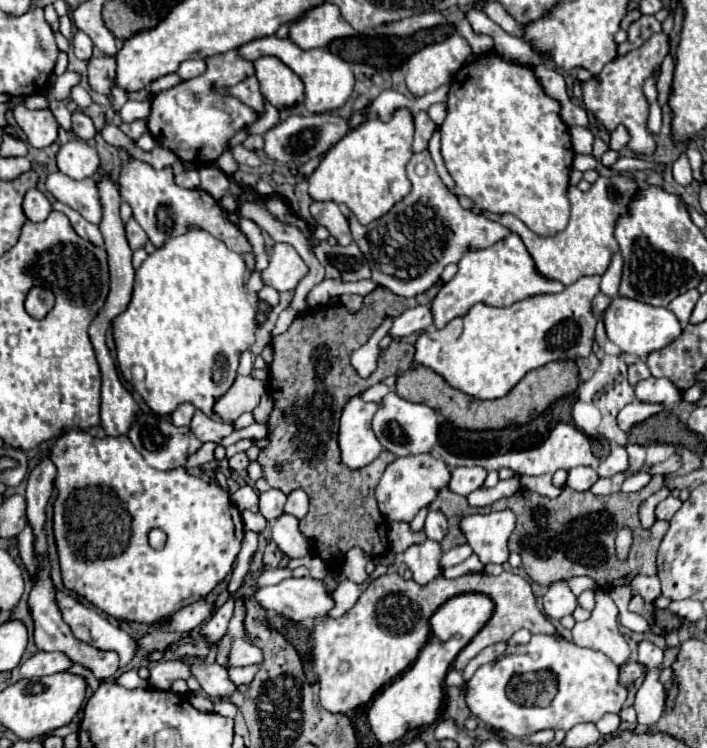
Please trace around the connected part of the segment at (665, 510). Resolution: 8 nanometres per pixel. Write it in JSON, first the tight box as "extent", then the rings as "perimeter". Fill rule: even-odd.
{"extent":[656,496,682,520],"perimeter":[[[668,496],[666,500],[662,500],[662,502],[656,506],[656,518],[658,518],[658,520],[670,520],[680,506],[682,506],[682,502],[680,502],[678,498]]]}

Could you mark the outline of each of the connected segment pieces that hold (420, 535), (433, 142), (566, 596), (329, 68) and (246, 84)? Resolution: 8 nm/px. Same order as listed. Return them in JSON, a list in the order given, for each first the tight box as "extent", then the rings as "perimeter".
[{"extent":[388,522,424,554],"perimeter":[[[392,522],[388,526],[388,542],[390,550],[396,554],[402,554],[408,546],[424,542],[424,530],[412,530],[408,522]]]},{"extent":[428,127,455,190],"perimeter":[[[436,127],[435,131],[433,132],[433,135],[429,141],[428,144],[428,150],[432,156],[432,159],[435,163],[436,170],[438,172],[438,175],[440,176],[441,180],[446,184],[446,186],[453,190],[455,187],[455,182],[453,178],[450,176],[449,172],[447,171],[443,158],[440,153],[440,143],[441,140],[441,134],[438,130],[438,127]]]},{"extent":[544,582,576,620],"perimeter":[[[554,582],[544,594],[544,612],[548,618],[560,620],[566,614],[572,614],[576,608],[576,596],[572,594],[568,582]]]},{"extent":[238,34,354,112],"perimeter":[[[276,34],[256,38],[244,46],[238,48],[238,54],[250,62],[254,62],[260,56],[276,56],[280,58],[292,72],[300,76],[300,80],[306,86],[306,100],[304,106],[310,112],[326,112],[326,110],[338,110],[344,106],[344,102],[350,98],[354,88],[354,74],[340,56],[330,54],[328,50],[300,50],[290,38],[278,38]]]},{"extent":[220,76,264,118],"perimeter":[[[254,76],[242,80],[240,84],[232,86],[232,88],[226,88],[226,90],[220,90],[222,94],[230,94],[230,96],[236,96],[240,98],[246,106],[252,106],[252,110],[256,110],[258,118],[262,116],[264,112],[264,98],[262,98],[262,92],[260,92],[260,86],[258,86],[258,80]]]}]

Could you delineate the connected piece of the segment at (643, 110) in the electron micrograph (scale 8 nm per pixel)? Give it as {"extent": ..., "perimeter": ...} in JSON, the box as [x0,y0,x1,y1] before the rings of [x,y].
{"extent":[582,34,668,154],"perimeter":[[[654,34],[638,50],[632,50],[626,56],[620,56],[608,62],[600,72],[600,82],[590,80],[582,84],[584,106],[590,112],[594,112],[594,116],[600,120],[600,124],[606,130],[614,130],[618,124],[624,124],[630,132],[628,148],[632,148],[634,154],[650,154],[656,148],[654,136],[646,130],[648,100],[642,92],[642,86],[650,76],[660,74],[660,64],[666,54],[668,54],[668,36]]]}

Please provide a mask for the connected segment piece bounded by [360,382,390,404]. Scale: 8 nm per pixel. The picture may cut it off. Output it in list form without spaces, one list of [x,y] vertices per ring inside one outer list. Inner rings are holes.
[[[381,382],[372,386],[372,388],[368,388],[368,390],[364,390],[364,394],[360,394],[360,398],[364,402],[376,402],[376,404],[380,404],[382,398],[388,394],[388,390],[390,388]]]

